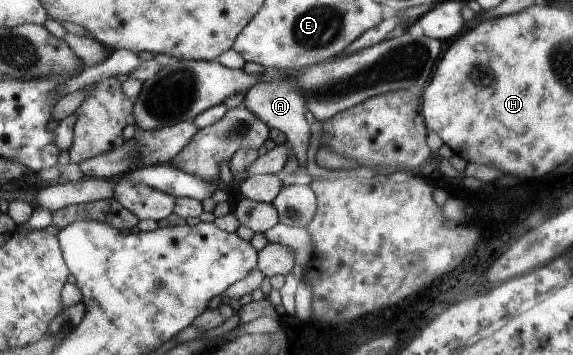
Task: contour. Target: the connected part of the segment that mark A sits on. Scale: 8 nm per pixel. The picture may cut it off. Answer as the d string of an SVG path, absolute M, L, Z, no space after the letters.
M272 81L271 83L259 83L251 86L244 93L243 105L248 107L263 123L267 123L270 129L278 129L284 133L285 142L292 147L299 166L304 169L306 164L306 147L308 146L309 128L304 119L305 100L299 89L291 81Z

